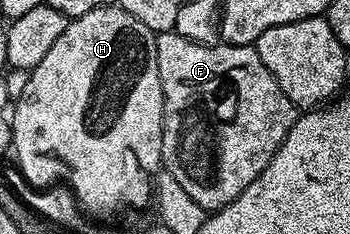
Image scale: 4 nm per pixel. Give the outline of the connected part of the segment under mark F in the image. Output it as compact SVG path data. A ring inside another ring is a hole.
M174 29L161 31L156 36L158 49L158 77L164 94L164 128L160 158L163 170L173 175L174 181L186 189L207 213L222 209L234 201L252 181L270 165L274 153L286 141L286 133L294 125L298 108L282 93L278 81L262 65L255 46L207 47L182 37Z

